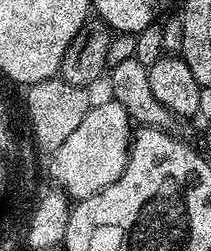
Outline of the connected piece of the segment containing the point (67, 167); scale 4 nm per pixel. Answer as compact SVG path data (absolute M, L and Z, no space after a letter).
M105 99L101 105L93 104L82 118L82 124L76 128L58 147L51 158L52 173L61 190L69 198L85 201L90 195L110 187L128 162L128 152L132 149L134 122L129 117L126 107L117 101Z

